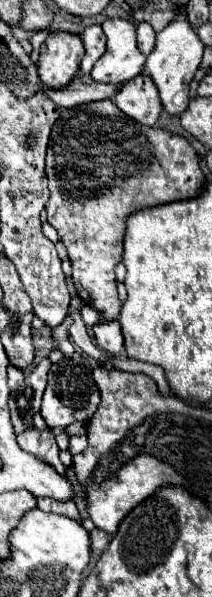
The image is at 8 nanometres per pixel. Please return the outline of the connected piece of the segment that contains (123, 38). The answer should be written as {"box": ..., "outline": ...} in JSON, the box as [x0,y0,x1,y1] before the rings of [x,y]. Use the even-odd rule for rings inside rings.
{"box":[91,19,145,85],"outline":[[[107,19],[103,23],[107,51],[95,63],[91,77],[99,83],[123,85],[143,71],[145,57],[135,43],[135,23],[127,19]]]}

